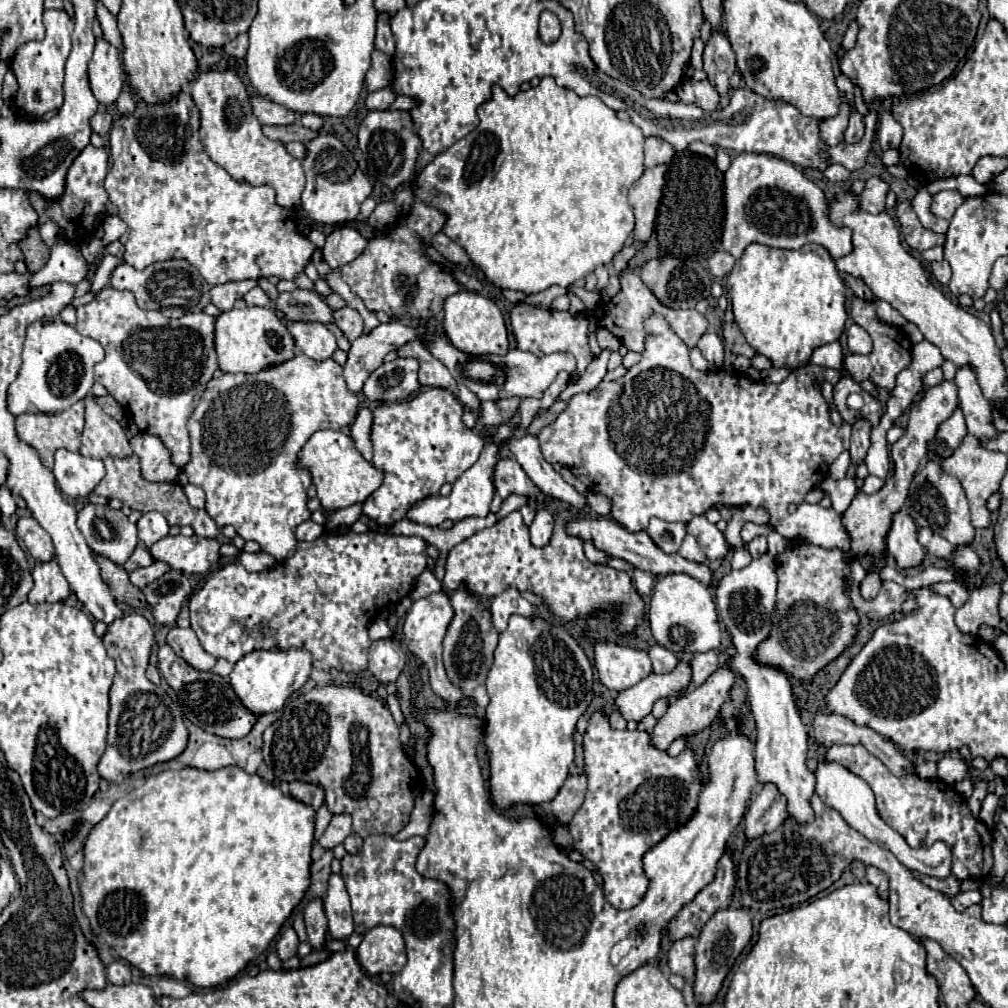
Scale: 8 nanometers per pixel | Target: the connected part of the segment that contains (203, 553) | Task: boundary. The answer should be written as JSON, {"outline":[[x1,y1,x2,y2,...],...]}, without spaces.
{"outline":[[168,535,148,551,152,559,164,561,168,567,184,571,184,573,206,573,220,559,220,543,218,539,202,539,202,537,184,537,184,535]]}

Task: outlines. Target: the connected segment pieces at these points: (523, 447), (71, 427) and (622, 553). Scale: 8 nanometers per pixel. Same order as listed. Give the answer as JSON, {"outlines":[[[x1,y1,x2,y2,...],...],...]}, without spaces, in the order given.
{"outlines":[[[534,435,510,437,506,441,508,449,514,453,516,461,522,465,526,475,534,481,534,485,548,497,564,501,576,509,586,507,586,497,580,495,572,485,568,485,560,473,554,471,550,463,544,461,544,455,538,447,538,439]],[[84,401,74,403,58,415,18,415,18,435,38,449,46,467,54,465,54,451,64,447,78,451,80,435,84,429]],[[582,517,582,519,574,519,568,523,568,533,570,535,576,535,584,541,592,539,594,545,606,553,610,553,612,557,620,557,624,561,628,561,630,565,634,565,636,569,642,569,642,571,650,571,654,575,668,575,668,573,686,573,698,581,702,581,704,585,710,585,712,583,712,571,706,563,694,563,694,561,688,561,688,559,682,559,680,553,670,553,666,555,652,539,646,531,638,531,638,533,630,533,626,531,622,525,610,521,610,519,594,519,594,517]]]}

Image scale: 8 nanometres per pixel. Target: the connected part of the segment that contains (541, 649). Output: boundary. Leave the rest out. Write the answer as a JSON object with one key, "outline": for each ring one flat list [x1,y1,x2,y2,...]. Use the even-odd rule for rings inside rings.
{"outline":[[512,615,508,629,500,633,494,663,486,677,490,703,484,715,484,745,490,755,490,795,498,809,512,805,542,805,562,789,568,767,574,761,574,729,592,701,592,667,576,639,558,623]]}

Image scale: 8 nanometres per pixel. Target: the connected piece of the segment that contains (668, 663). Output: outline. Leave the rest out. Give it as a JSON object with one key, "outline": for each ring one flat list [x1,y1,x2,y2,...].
{"outline":[[662,645,650,647,648,653,650,653,650,659,652,659,654,673,668,673,668,671,672,671,672,669,676,667,676,663,678,663,678,657,676,657,672,651,664,649]]}

